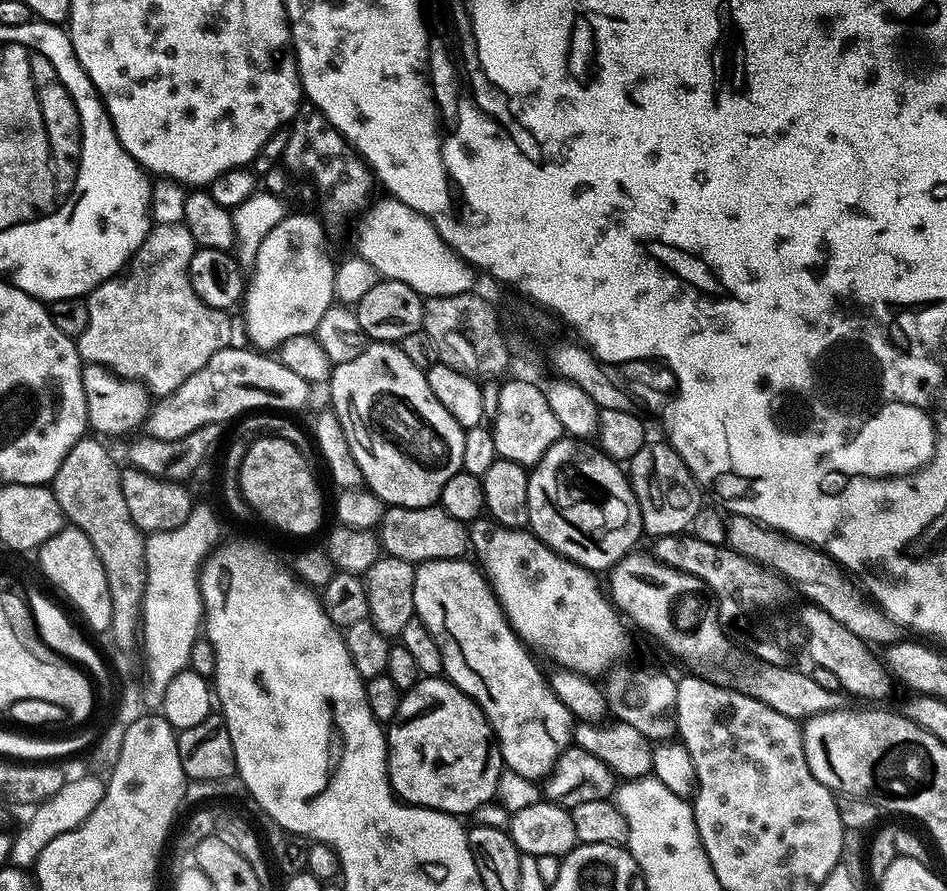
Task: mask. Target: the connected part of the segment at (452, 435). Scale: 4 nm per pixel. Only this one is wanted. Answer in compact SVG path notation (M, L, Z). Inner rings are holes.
M368 342L356 358L333 367L331 388L331 411L342 422L350 454L354 462L358 462L358 470L362 470L366 488L388 506L425 508L436 504L446 482L462 471L465 429L454 422L446 406L442 406L434 390L430 390L427 371L410 362L399 343ZM352 416L356 416L360 428L352 428Z

